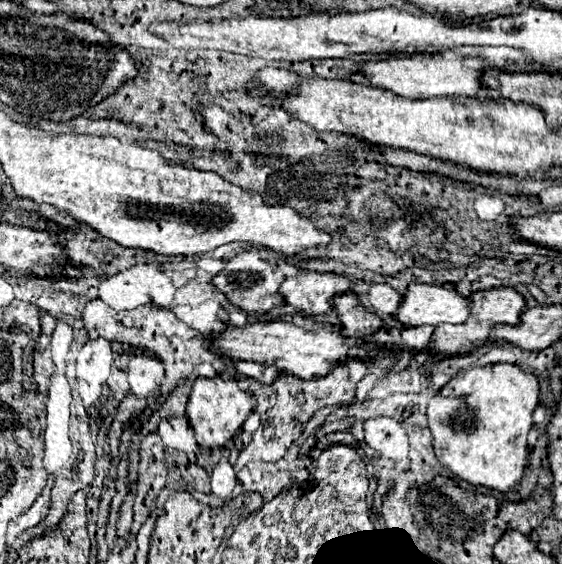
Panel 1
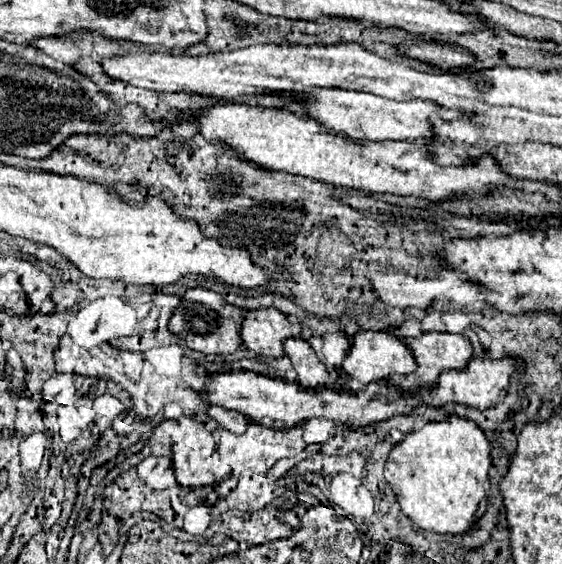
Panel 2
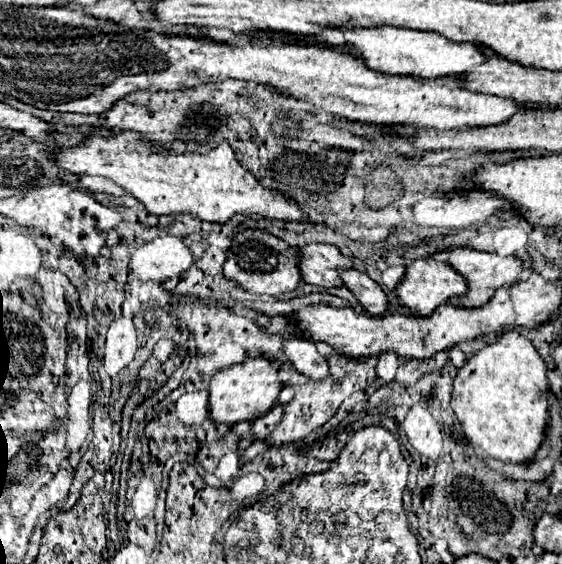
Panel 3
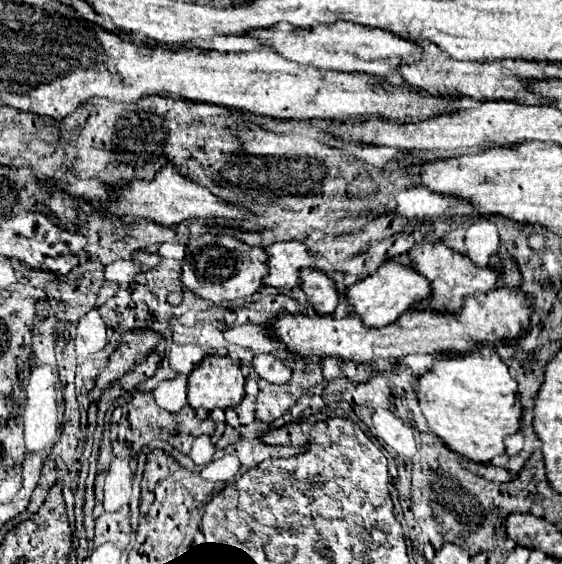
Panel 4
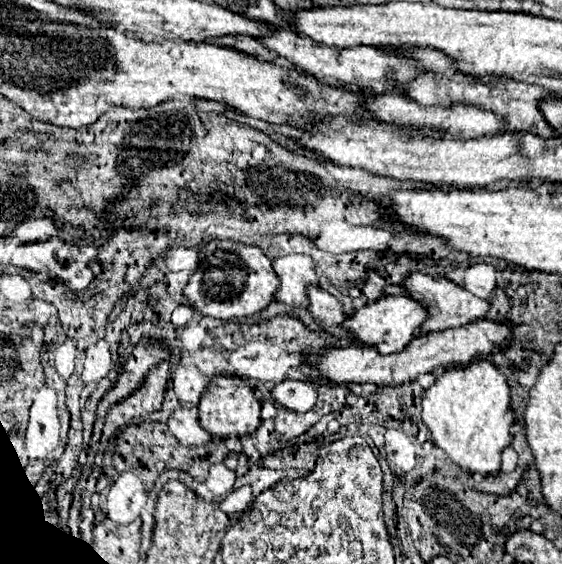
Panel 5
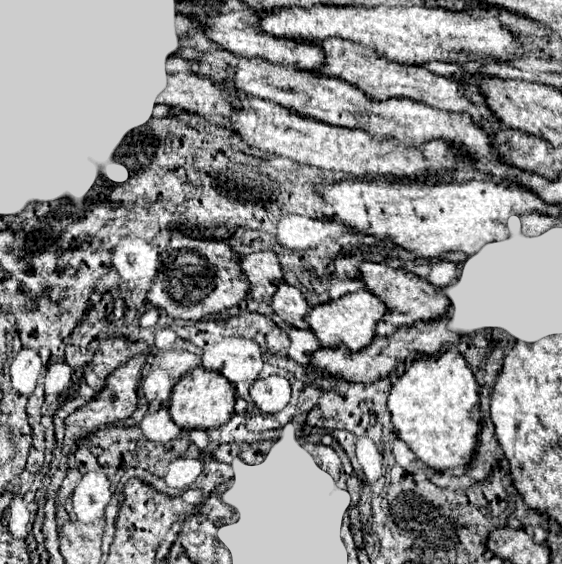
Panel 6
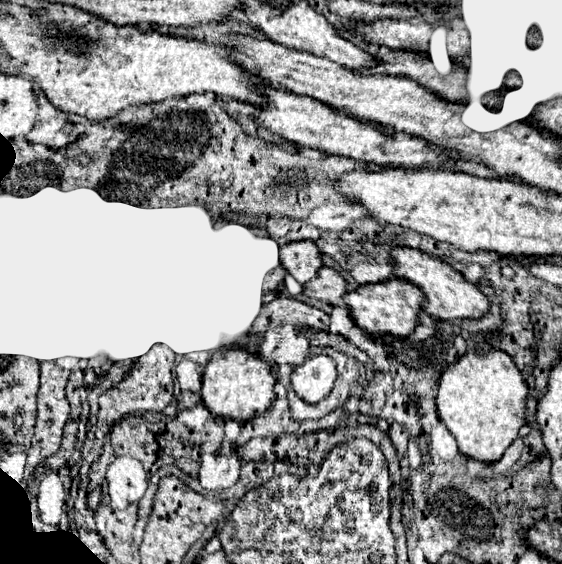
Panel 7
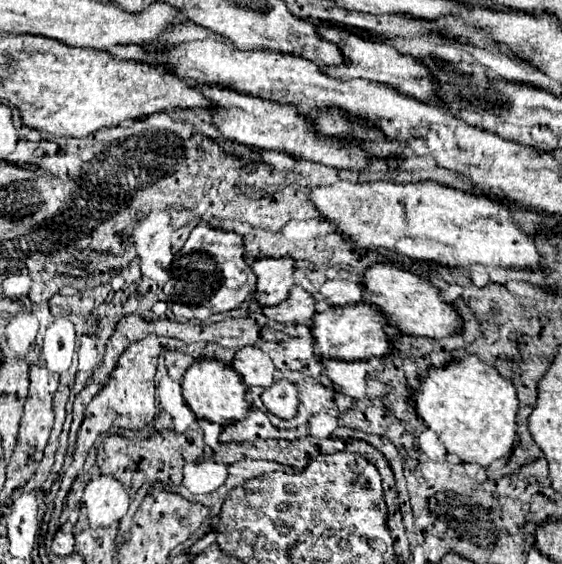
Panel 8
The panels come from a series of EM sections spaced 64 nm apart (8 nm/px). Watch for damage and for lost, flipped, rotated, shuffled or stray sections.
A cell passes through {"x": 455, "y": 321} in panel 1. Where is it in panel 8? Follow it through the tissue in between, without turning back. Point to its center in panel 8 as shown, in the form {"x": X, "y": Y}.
{"x": 350, "y": 333}

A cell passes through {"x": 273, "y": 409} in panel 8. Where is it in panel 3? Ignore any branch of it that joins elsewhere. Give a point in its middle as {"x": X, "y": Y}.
{"x": 303, "y": 352}

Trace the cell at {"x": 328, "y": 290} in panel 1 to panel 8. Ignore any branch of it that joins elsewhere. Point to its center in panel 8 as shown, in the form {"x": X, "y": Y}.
{"x": 275, "y": 282}

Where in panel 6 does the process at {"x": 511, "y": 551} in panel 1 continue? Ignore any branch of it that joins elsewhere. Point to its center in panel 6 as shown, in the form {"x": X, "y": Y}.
{"x": 516, "y": 545}

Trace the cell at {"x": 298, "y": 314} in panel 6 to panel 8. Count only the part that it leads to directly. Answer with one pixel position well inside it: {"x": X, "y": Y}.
{"x": 297, "y": 309}

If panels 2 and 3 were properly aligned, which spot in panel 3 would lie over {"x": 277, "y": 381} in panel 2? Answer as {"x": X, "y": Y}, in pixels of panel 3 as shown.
{"x": 347, "y": 312}

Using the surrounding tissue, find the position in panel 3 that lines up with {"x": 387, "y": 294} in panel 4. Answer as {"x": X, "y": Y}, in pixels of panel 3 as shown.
{"x": 422, "y": 289}

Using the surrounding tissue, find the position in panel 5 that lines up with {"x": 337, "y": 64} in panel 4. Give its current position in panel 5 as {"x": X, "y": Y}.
{"x": 356, "y": 84}

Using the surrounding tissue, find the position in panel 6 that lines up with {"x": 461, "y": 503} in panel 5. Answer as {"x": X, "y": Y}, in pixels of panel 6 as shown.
{"x": 434, "y": 508}

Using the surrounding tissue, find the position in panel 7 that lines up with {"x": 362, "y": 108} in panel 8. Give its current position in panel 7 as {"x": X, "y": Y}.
{"x": 373, "y": 102}

